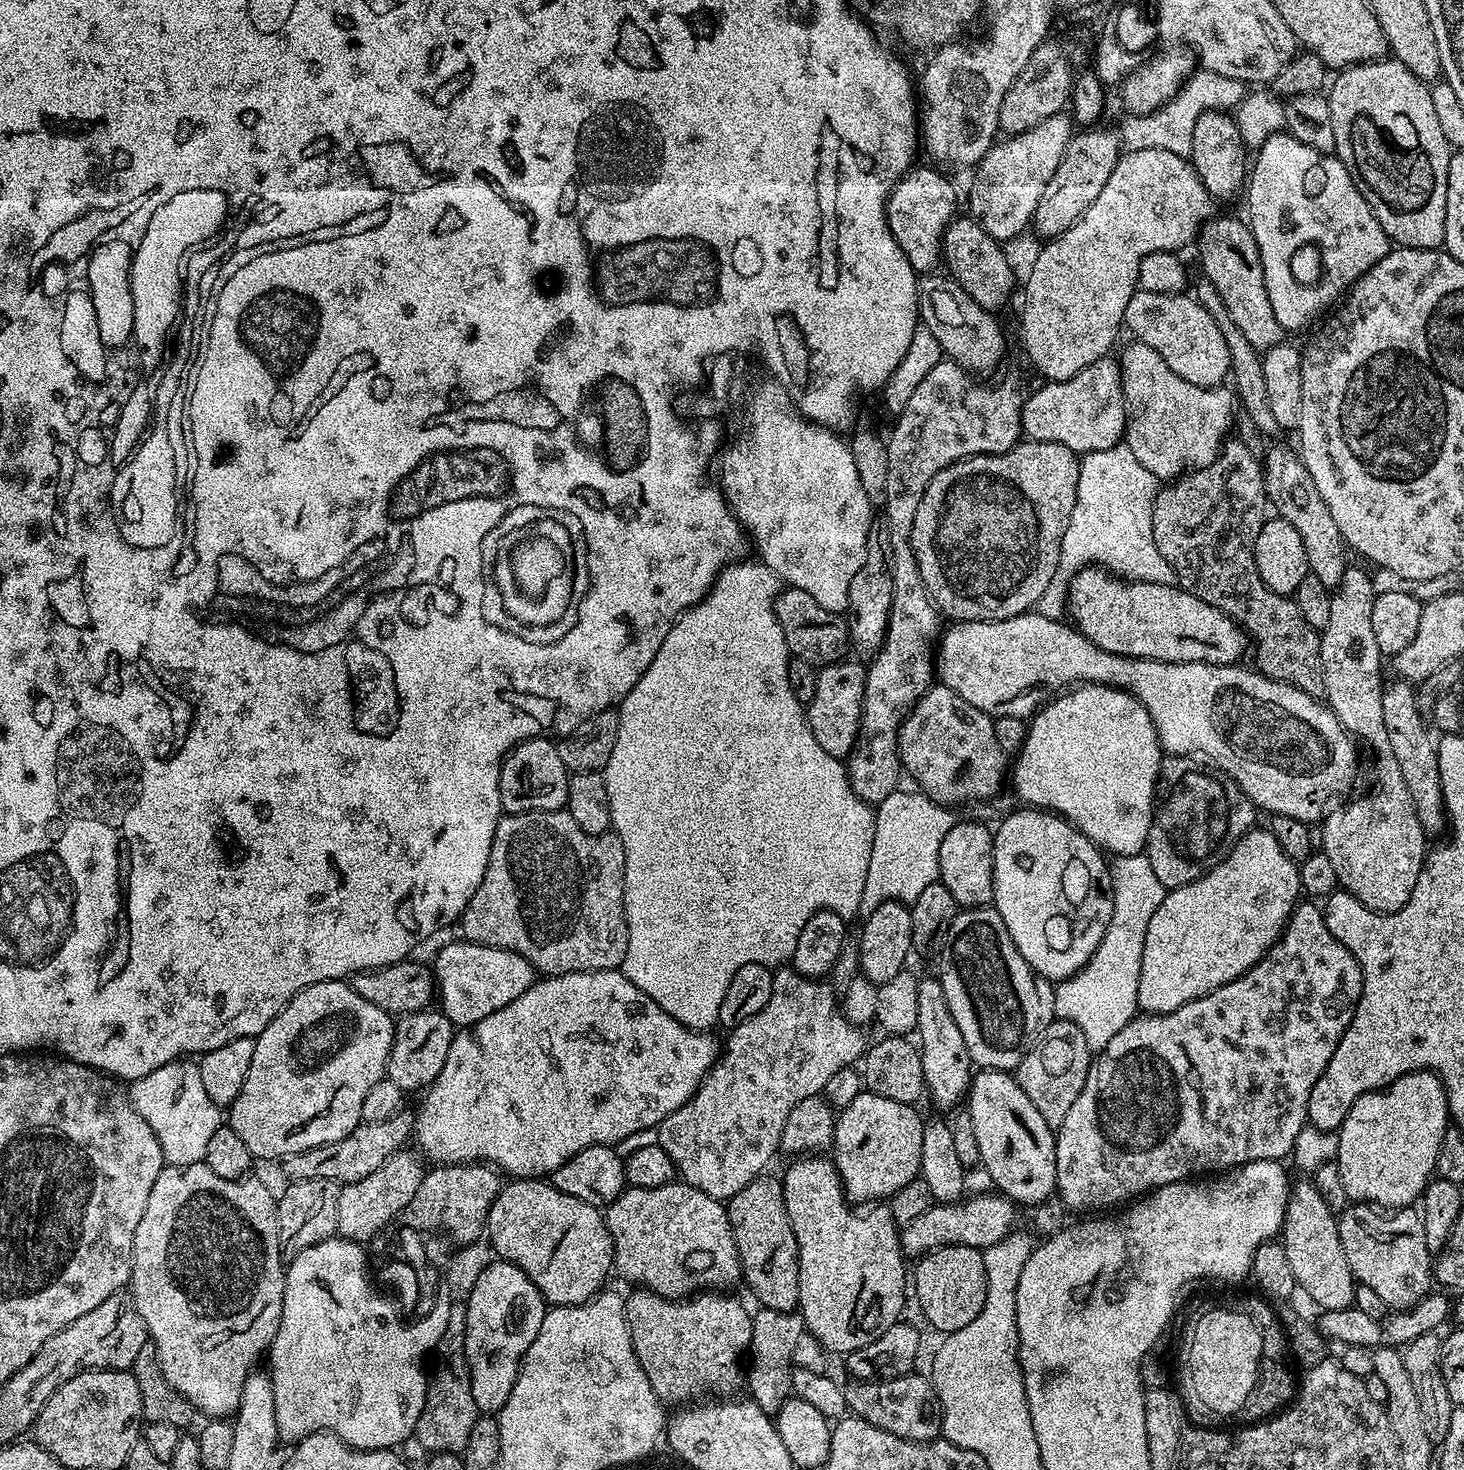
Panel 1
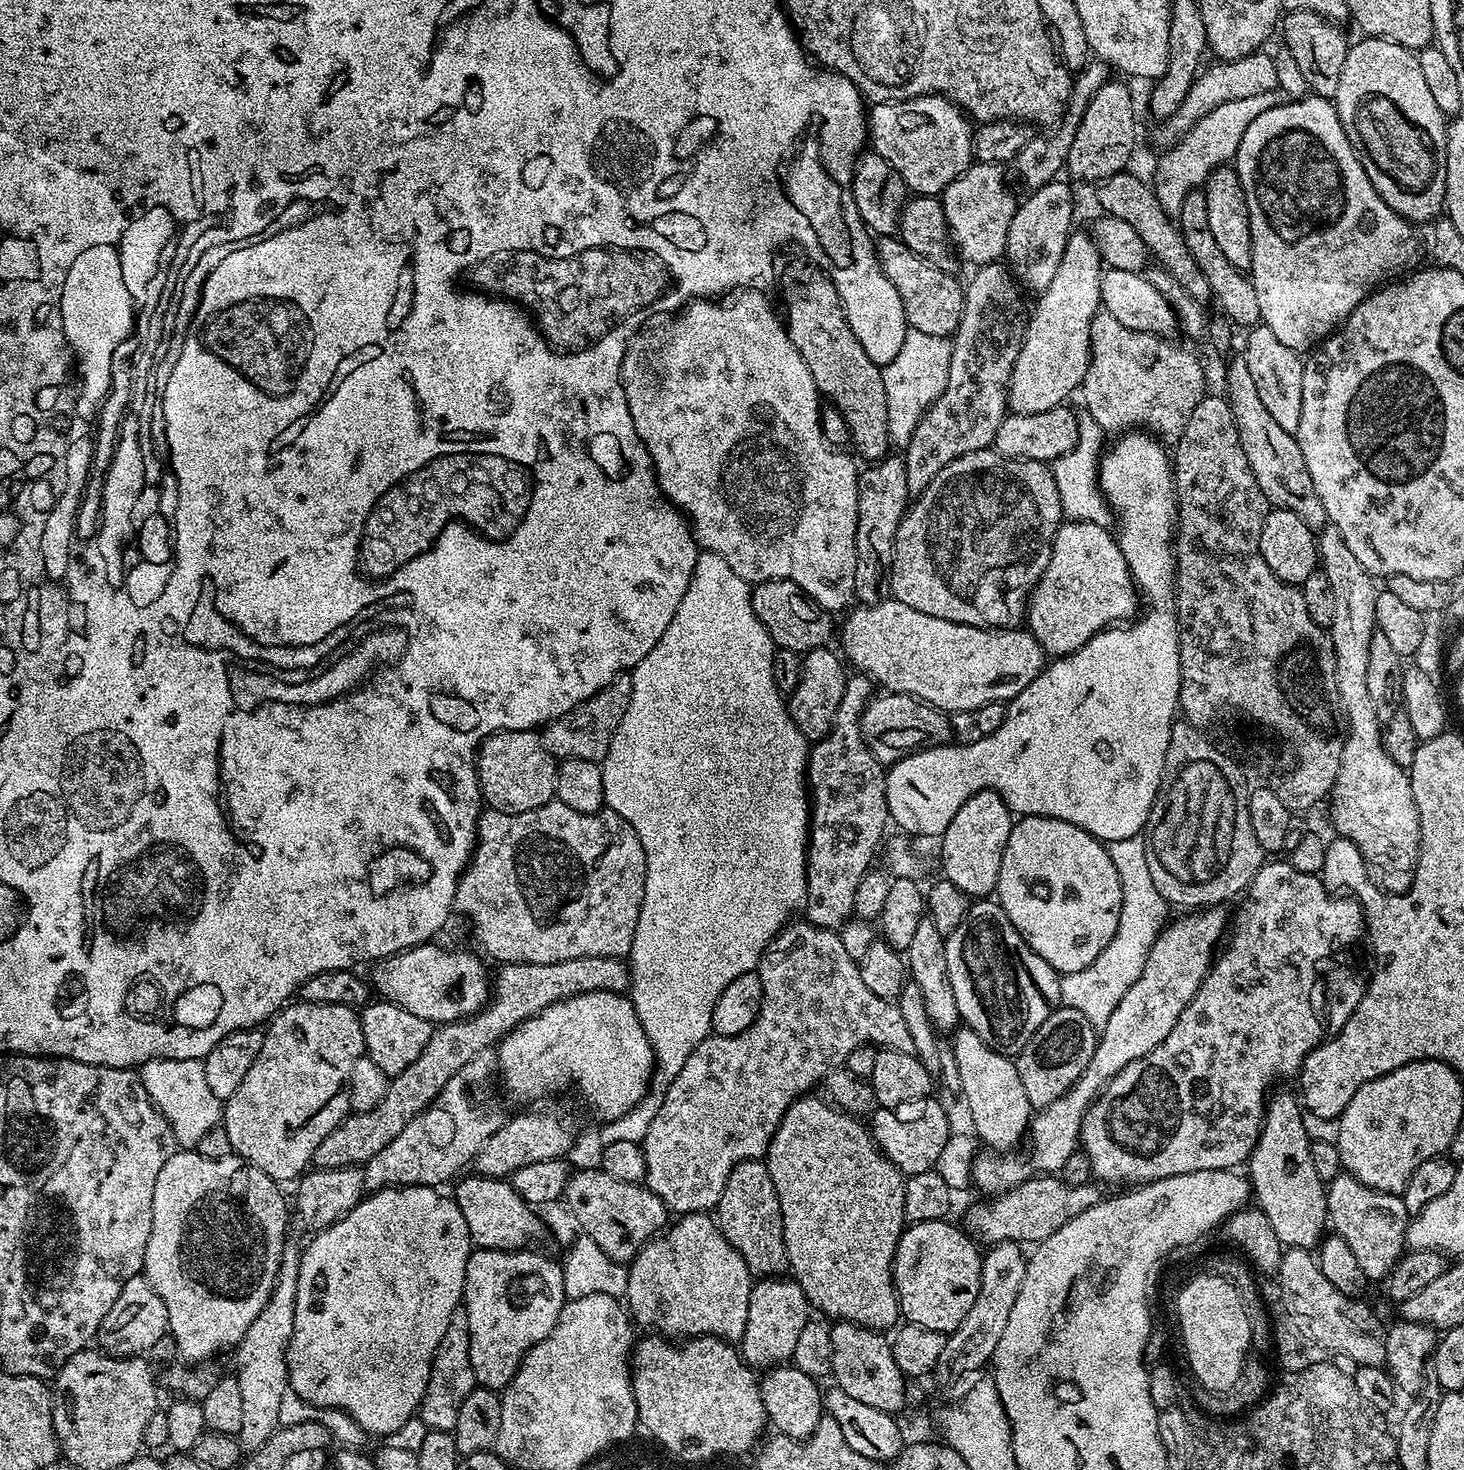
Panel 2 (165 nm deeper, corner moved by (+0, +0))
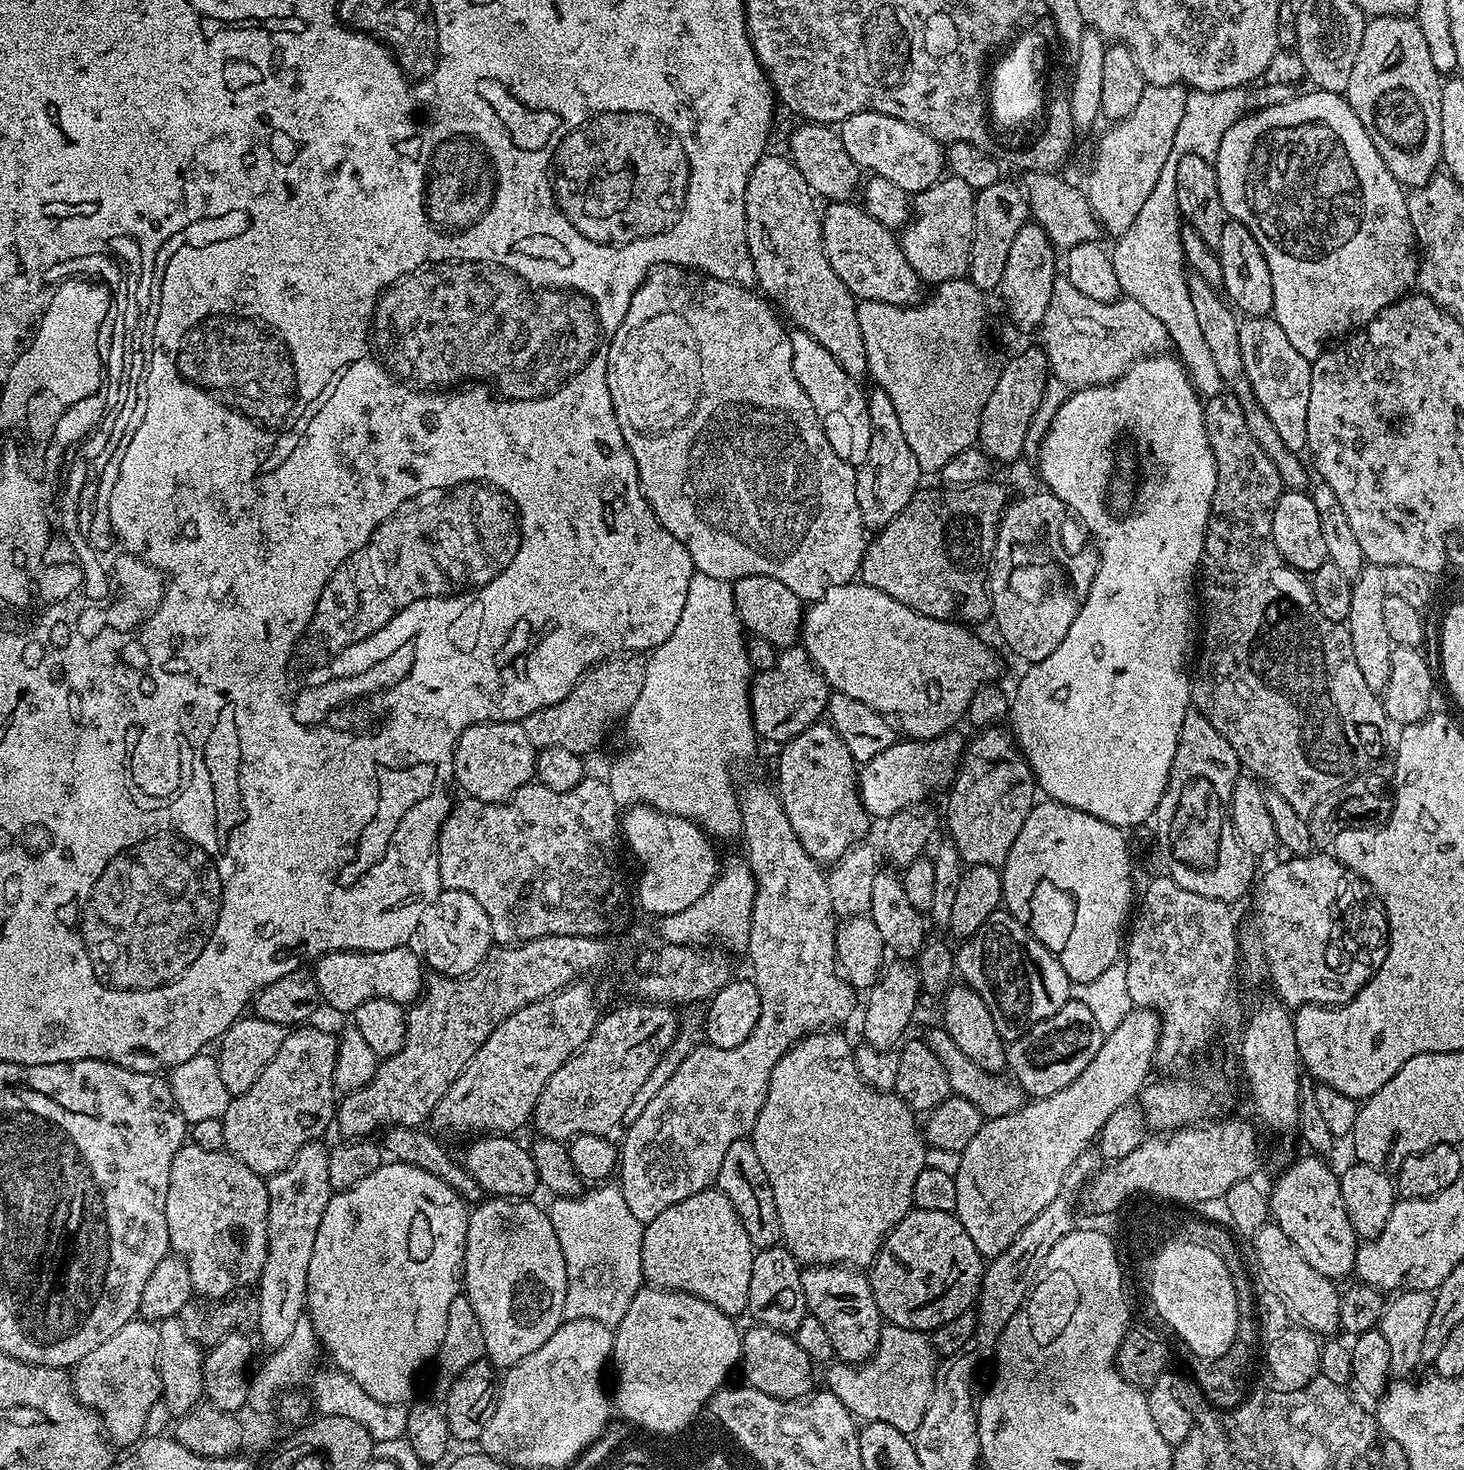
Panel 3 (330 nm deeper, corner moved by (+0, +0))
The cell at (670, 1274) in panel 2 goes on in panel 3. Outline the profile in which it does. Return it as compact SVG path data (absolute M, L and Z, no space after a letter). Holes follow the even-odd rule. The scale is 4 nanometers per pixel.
M713 1186L698 1194L690 1194L690 1198L678 1202L678 1206L670 1206L670 1210L662 1210L658 1218L644 1225L642 1234L642 1270L644 1280L649 1285L665 1290L689 1292L691 1296L702 1298L718 1310L722 1310L733 1318L743 1317L748 1311L750 1298L750 1278L752 1277L752 1258L754 1249L746 1230L742 1230L742 1222L730 1206L730 1198Z

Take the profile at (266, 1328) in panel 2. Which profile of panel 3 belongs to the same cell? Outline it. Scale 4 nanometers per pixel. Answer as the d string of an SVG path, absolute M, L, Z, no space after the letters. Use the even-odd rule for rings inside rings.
M313 1142L302 1146L302 1150L298 1150L298 1154L281 1172L275 1172L273 1176L267 1177L268 1186L268 1253L266 1254L266 1266L262 1266L262 1274L260 1282L255 1289L254 1295L258 1298L258 1326L255 1331L260 1335L260 1340L265 1344L265 1349L275 1350L281 1348L286 1342L286 1338L290 1338L290 1334L294 1330L294 1326L298 1326L300 1320L305 1319L306 1305L308 1302L308 1271L310 1270L310 1254L314 1254L314 1238L318 1238L318 1226L322 1222L322 1214L326 1210L326 1206L330 1202L333 1189L330 1186L330 1162L328 1161L329 1149L323 1148L323 1143Z

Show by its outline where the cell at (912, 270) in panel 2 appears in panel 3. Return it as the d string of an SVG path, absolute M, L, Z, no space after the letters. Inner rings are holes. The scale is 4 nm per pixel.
M832 202L827 207L822 212L821 226L824 253L834 274L842 278L852 295L861 301L915 305L921 299L922 281L919 274L906 262L893 229L870 218L868 211L859 203Z

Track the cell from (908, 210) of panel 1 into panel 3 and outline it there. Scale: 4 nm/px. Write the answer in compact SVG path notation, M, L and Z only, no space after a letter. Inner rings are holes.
M804 122L801 125L801 128L793 130L792 137L788 140L787 155L817 197L825 196L825 201L828 202L851 201L852 191L861 187L862 170L856 165L854 158L846 154L839 131L827 124Z

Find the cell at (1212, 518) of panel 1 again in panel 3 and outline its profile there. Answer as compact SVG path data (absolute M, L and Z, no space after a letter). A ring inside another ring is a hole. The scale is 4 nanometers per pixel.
M1225 390L1216 396L1207 397L1203 401L1204 425L1206 438L1210 442L1210 450L1214 454L1216 463L1216 489L1212 499L1212 513L1208 519L1208 526L1204 530L1204 552L1200 555L1198 569L1198 596L1204 599L1204 649L1200 652L1200 661L1195 661L1194 675L1191 677L1192 686L1191 703L1195 711L1200 712L1230 742L1234 754L1239 758L1241 765L1257 780L1263 782L1275 795L1286 798L1290 806L1298 814L1309 816L1330 794L1347 789L1348 783L1357 779L1369 767L1368 747L1375 742L1376 736L1372 728L1384 732L1390 728L1388 715L1384 712L1381 697L1362 678L1358 671L1358 662L1354 658L1354 646L1350 646L1350 634L1344 624L1330 622L1330 618L1322 615L1322 610L1312 600L1312 585L1301 573L1278 554L1278 546L1274 546L1272 523L1274 522L1274 506L1278 502L1282 485L1278 478L1278 470L1272 459L1258 446L1254 434L1250 434L1250 426L1246 426L1246 414L1242 414L1242 406L1238 398L1231 391Z

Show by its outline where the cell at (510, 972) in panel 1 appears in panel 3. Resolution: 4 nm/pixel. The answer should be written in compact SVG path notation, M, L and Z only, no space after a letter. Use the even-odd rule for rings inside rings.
M401 946L377 952L328 952L314 964L320 999L336 1012L351 1014L370 998L386 998L408 1006L419 997L426 983L426 968L421 957Z

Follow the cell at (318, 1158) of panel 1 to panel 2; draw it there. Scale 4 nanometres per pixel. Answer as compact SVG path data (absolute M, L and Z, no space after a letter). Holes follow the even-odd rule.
M614 956L578 958L570 962L554 962L553 964L506 964L499 971L500 977L497 980L495 977L490 988L490 999L482 1011L477 1012L474 1016L466 1017L465 1020L455 1020L453 1024L439 1025L433 1031L430 1042L426 1042L426 1050L422 1050L418 1062L406 1066L406 1070L402 1070L402 1074L389 1079L386 1098L382 1098L382 1102L378 1102L378 1106L374 1106L374 1110L352 1112L345 1116L344 1121L337 1128L330 1130L330 1134L326 1134L326 1138L322 1138L322 1142L318 1142L318 1150L314 1150L312 1155L312 1168L363 1166L367 1160L374 1158L374 1154L379 1154L384 1147L390 1146L390 1142L394 1142L394 1138L398 1138L398 1134L402 1134L402 1130L406 1130L406 1122L410 1122L415 1116L432 1107L434 1098L438 1098L442 1086L446 1086L446 1082L450 1082L450 1078L454 1078L454 1074L458 1074L458 1070L462 1070L462 1066L466 1066L466 1062L470 1062L470 1058L499 1045L513 1028L516 1028L522 1021L529 1020L531 1016L536 1016L546 1006L559 1000L568 1000L571 996L577 996L583 992L624 994L630 988L629 965L623 959Z

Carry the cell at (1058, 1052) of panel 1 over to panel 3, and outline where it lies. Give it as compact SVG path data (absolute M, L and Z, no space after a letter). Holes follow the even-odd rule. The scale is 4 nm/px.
M1069 999L1068 1003L1050 1018L1038 1022L1028 1032L1011 1041L1006 1048L1006 1068L1011 1079L1024 1089L1029 1097L1049 1096L1074 1082L1098 1054L1105 1036L1098 1030L1094 1014L1082 1002Z

